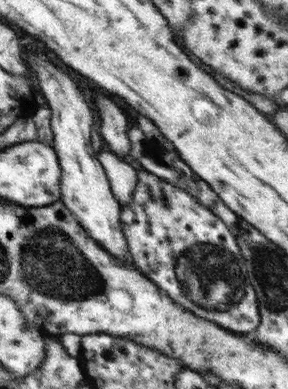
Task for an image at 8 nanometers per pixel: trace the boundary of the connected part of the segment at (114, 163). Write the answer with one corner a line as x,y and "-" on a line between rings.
108,148
99,152
101,162
109,172
114,193
123,205
130,205
134,201
134,191
138,187
138,171
130,163
126,163
122,156

